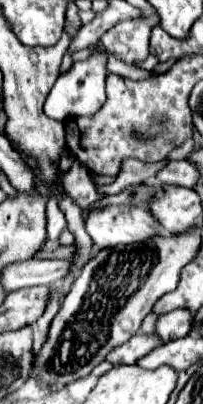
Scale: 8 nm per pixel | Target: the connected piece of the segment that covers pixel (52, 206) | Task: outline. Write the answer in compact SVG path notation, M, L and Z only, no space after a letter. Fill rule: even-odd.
M51 196L46 206L47 218L47 237L48 239L55 240L59 238L61 230L67 228L67 220L65 214L59 208L59 198Z

